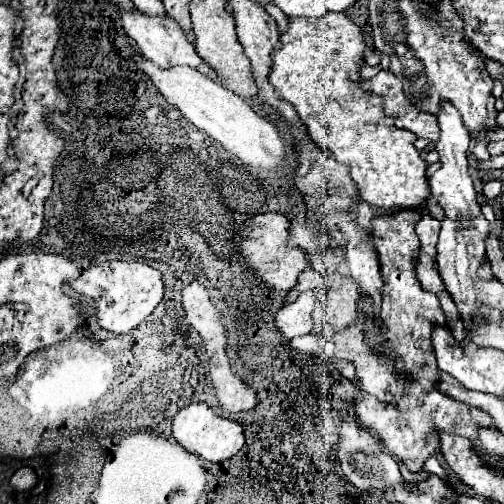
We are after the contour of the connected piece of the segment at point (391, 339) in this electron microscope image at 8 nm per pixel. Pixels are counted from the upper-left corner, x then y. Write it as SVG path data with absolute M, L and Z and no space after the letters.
M396 212L396 214L384 214L371 220L368 232L372 236L372 246L378 254L380 262L380 272L382 272L382 310L380 318L384 320L388 332L386 340L388 344L400 354L403 368L396 372L397 392L393 401L395 403L382 404L374 396L366 394L360 390L358 402L356 402L356 412L360 422L368 424L374 428L380 438L384 440L388 452L396 456L400 462L408 466L412 472L420 472L424 462L430 456L438 454L438 438L434 430L444 430L450 434L458 434L470 440L478 440L478 428L480 426L494 426L492 418L472 406L454 402L452 398L440 394L434 388L436 376L438 376L438 366L436 366L436 356L432 352L430 344L430 334L432 334L432 324L442 322L444 314L440 310L438 298L424 290L420 282L414 278L414 268L416 268L416 232L412 228L416 224L416 216L412 212Z

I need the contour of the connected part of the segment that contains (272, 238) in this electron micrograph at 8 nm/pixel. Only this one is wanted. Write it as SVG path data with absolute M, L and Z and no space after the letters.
M278 212L256 214L244 220L240 228L240 258L250 270L254 270L258 278L262 278L268 290L290 290L298 282L298 274L308 266L308 260L300 250L286 246L288 244L286 238L288 218Z

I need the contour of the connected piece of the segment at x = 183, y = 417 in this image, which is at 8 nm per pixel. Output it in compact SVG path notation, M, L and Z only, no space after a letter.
M190 404L182 408L172 420L172 436L176 438L178 444L182 444L182 448L214 464L232 458L244 446L242 424L216 416L208 404Z

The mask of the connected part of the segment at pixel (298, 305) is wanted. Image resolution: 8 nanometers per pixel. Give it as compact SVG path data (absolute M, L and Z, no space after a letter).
M304 292L298 298L293 303L282 306L280 312L274 316L276 328L286 340L290 340L294 336L310 334L310 330L314 326L314 322L312 322L314 292Z

